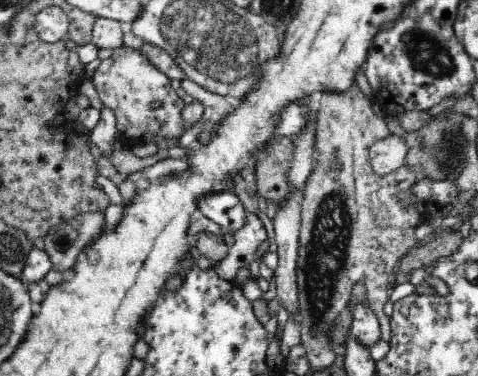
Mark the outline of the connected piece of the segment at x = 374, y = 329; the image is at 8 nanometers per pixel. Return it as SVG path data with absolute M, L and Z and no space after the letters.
M352 300L348 304L351 310L351 325L349 325L350 335L356 337L363 345L371 345L381 339L379 322L375 312L365 301Z

